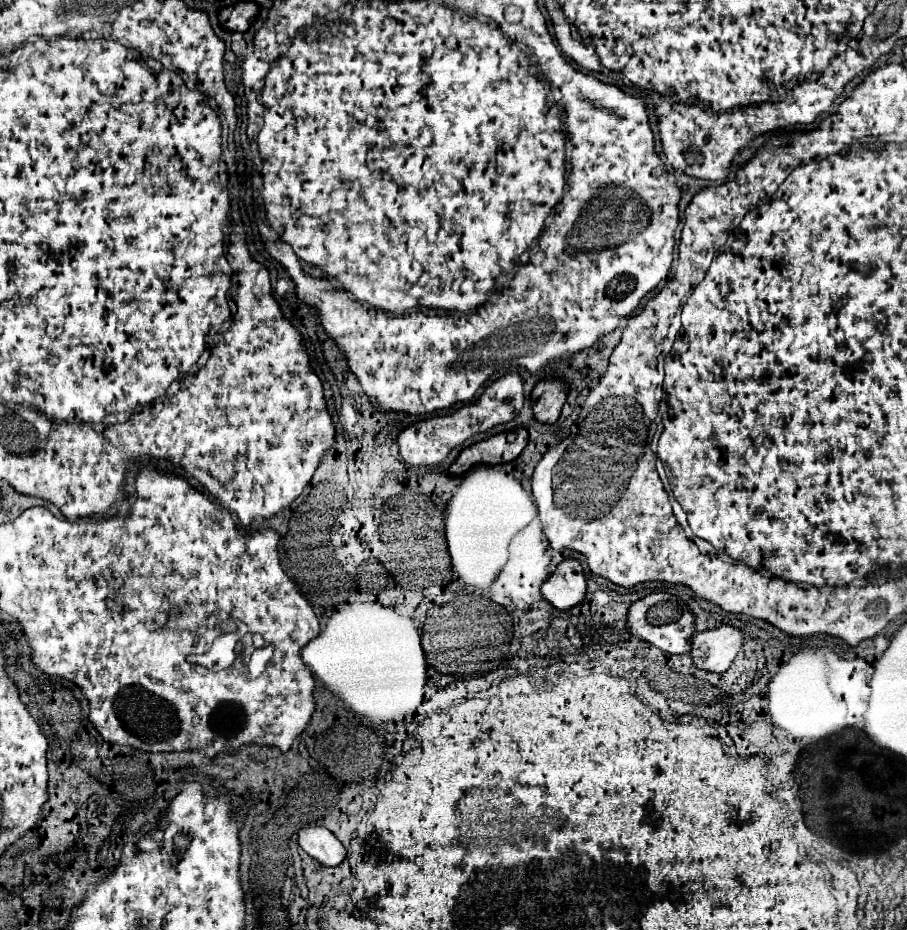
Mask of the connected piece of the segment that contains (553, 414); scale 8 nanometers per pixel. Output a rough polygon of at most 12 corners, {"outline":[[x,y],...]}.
{"outline":[[546,380],[532,390],[532,412],[554,424],[566,402],[566,382]]}

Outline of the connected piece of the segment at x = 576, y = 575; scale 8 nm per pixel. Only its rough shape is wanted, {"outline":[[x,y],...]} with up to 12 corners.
{"outline":[[564,560],[540,586],[560,612],[578,606],[586,580],[578,560]]}

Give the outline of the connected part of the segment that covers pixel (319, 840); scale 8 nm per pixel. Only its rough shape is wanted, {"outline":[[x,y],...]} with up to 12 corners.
{"outline":[[306,826],[298,844],[324,866],[346,858],[344,844],[324,826]]}

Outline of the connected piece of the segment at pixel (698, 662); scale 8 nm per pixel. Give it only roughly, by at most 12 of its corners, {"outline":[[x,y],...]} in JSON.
{"outline":[[732,626],[692,634],[694,666],[724,674],[744,642]]}

